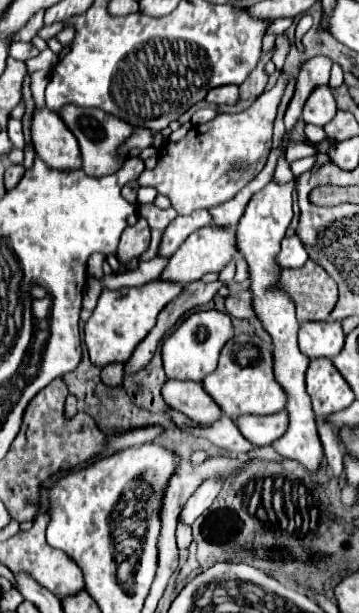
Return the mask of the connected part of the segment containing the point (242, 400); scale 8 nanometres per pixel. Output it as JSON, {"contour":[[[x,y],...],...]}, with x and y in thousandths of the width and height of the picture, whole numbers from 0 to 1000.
{"contour":[[[657,546],[613,573],[613,589],[596,608],[563,618],[568,638],[602,654],[602,661],[646,684],[680,674],[758,677],[791,667],[797,641],[769,625],[758,608],[758,576],[730,563],[724,550]]]}

